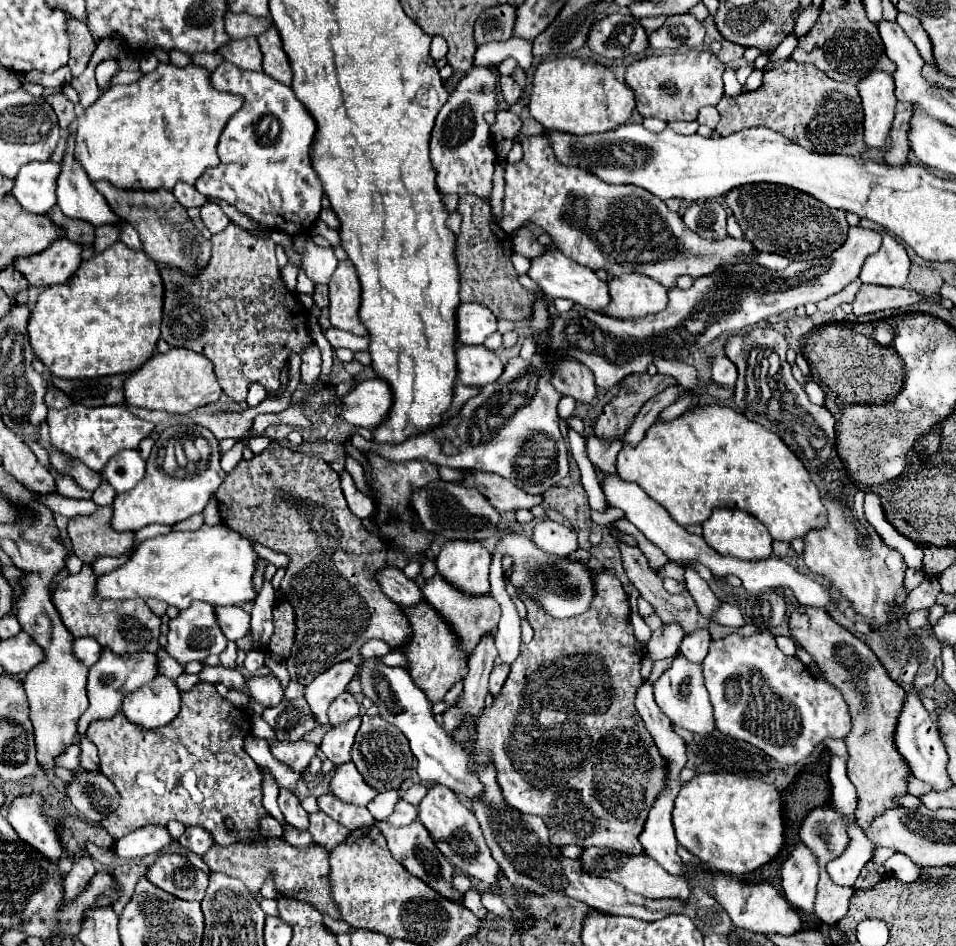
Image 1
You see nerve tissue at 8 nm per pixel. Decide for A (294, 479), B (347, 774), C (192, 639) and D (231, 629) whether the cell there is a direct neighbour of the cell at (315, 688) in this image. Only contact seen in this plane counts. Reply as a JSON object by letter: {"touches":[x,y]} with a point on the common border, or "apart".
{"A":{"touches":[331,666]},"B":"apart","C":"apart","D":"apart"}

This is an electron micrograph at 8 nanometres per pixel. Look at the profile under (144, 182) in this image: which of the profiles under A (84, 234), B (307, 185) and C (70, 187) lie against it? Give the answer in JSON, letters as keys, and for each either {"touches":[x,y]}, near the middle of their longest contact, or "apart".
{"A":"apart","B":{"touches":[224,125]},"C":{"touches":[79,164]}}

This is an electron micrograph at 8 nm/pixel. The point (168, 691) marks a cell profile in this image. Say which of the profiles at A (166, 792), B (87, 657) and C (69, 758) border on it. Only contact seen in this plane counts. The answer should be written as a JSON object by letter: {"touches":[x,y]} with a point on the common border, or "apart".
{"A":{"touches":[159,726]},"B":"apart","C":"apart"}

